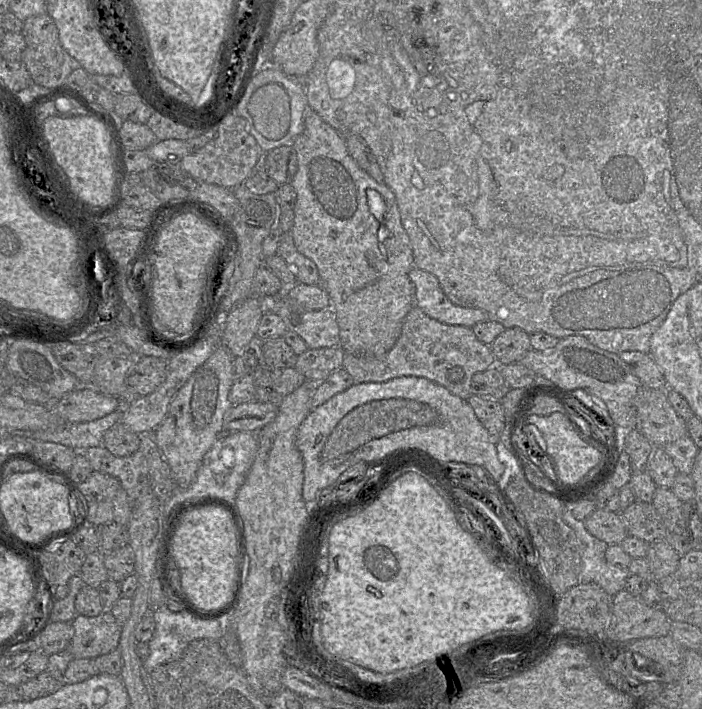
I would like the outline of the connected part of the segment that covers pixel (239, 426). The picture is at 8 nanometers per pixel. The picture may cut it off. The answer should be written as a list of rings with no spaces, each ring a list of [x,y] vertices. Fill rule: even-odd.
[[[252,400],[239,405],[232,405],[224,415],[225,431],[258,432],[272,422],[278,413],[278,404]]]

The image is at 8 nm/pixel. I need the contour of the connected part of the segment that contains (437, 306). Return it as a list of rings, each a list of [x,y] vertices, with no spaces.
[[[413,267],[409,272],[409,278],[415,287],[415,306],[429,318],[442,324],[467,328],[489,321],[488,313],[484,310],[452,304],[432,274]]]

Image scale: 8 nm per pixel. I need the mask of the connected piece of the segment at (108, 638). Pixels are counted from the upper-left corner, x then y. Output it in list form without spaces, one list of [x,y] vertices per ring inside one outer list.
[[[109,610],[94,617],[76,615],[71,623],[73,637],[68,649],[73,658],[95,659],[118,649],[122,624]]]

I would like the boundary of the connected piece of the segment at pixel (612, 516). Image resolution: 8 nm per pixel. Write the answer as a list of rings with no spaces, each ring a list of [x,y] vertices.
[[[595,509],[584,521],[587,531],[608,545],[621,544],[627,536],[620,512]]]

